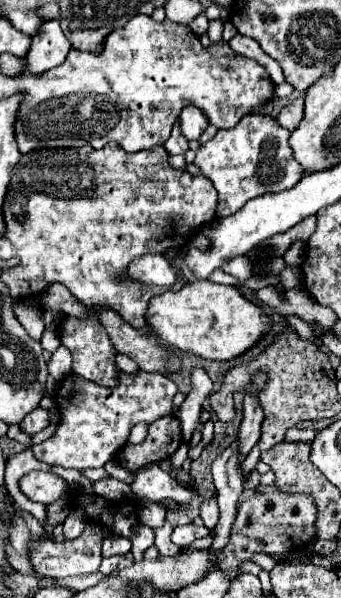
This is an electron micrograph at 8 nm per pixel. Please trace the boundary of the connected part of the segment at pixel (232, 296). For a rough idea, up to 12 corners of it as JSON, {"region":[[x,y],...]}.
{"region":[[187,283],[149,301],[171,349],[227,361],[267,315],[231,285]]}

